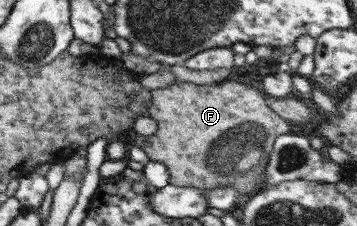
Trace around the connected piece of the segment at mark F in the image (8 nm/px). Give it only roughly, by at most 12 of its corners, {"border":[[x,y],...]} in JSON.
{"border":[[237,81],[153,90],[170,185],[263,186],[290,123]]}

